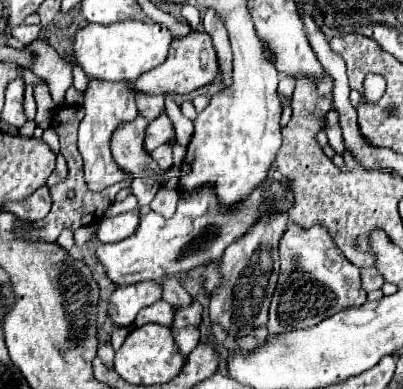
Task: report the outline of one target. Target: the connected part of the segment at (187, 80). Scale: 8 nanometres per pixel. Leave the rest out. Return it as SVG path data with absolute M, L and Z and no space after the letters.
M191 31L183 39L173 39L165 63L141 75L133 83L133 87L135 91L149 95L159 95L159 93L177 95L177 93L191 93L195 89L201 89L209 85L217 75L219 75L219 57L215 47L211 45L211 37L205 31Z

